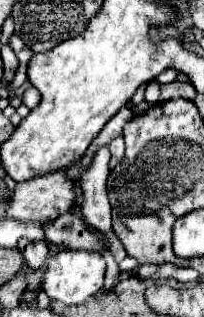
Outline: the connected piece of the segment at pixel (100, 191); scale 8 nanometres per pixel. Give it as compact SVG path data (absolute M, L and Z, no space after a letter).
M100 147L94 155L90 169L84 171L82 181L80 181L82 197L84 197L80 211L82 211L86 225L94 227L96 231L100 231L106 237L108 251L114 257L126 257L126 251L124 251L122 243L118 241L118 237L114 237L112 223L110 223L110 203L108 203L108 195L106 195L106 179L110 173L108 161L110 161L108 147Z

